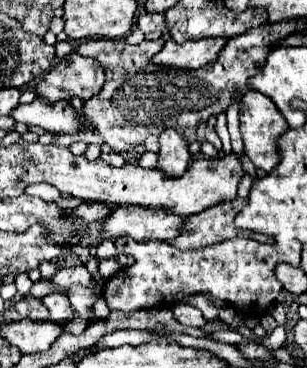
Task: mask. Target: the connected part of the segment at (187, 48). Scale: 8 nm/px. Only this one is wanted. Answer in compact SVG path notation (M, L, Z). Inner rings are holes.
M203 38L185 44L167 40L165 48L153 56L159 66L177 66L183 70L195 70L205 64L213 64L219 52L227 46L227 38Z

